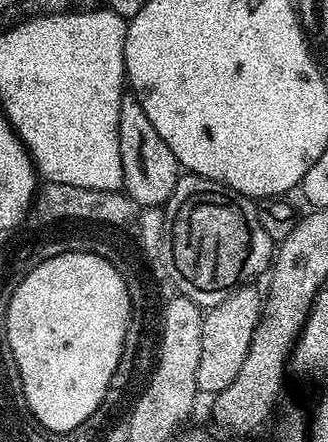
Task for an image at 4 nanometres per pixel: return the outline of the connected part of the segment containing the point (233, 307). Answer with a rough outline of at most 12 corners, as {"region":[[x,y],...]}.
{"region":[[262,291],[204,311],[197,389],[223,392],[251,348]]}

